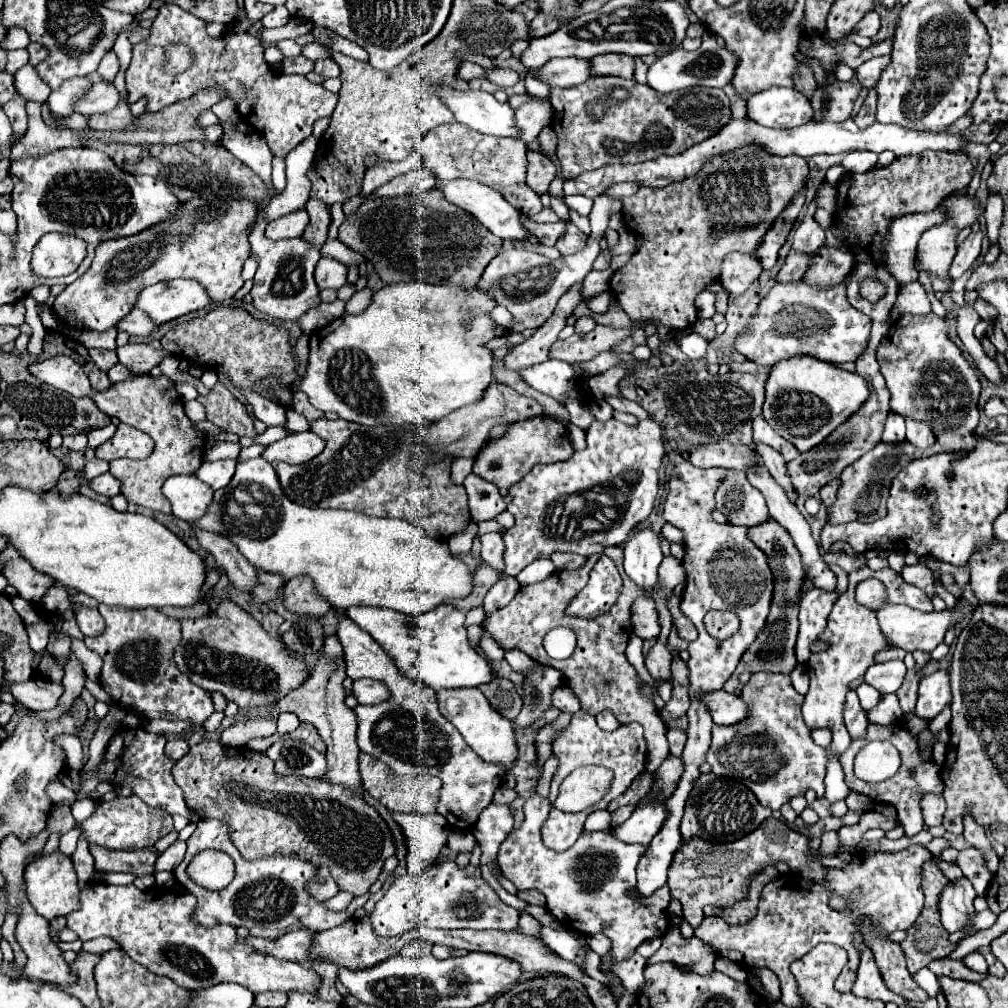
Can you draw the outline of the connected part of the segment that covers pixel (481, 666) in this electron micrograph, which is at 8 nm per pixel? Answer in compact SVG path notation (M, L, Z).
M444 604L420 616L408 616L386 608L352 606L346 610L346 616L352 618L354 624L368 632L388 652L404 676L416 678L434 690L478 688L498 678L498 672L494 672L490 660L472 648L468 632L464 628L464 614L454 606Z

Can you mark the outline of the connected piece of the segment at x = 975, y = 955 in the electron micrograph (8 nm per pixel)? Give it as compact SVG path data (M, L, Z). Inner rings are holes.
M972 952L968 954L964 960L962 960L970 970L976 970L976 972L988 972L988 964L984 960L984 956L980 952Z

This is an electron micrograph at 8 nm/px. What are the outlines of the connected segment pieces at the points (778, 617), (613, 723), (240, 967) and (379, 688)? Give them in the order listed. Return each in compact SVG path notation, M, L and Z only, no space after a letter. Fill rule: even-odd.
M768 518L766 524L758 524L756 528L748 528L748 538L766 552L768 556L768 564L774 572L774 598L772 598L772 606L770 606L770 614L768 620L764 624L764 628L760 630L758 638L754 644L748 646L748 652L744 652L742 660L738 662L738 668L734 672L734 676L724 684L726 692L734 692L738 686L738 676L742 672L782 672L782 674L790 674L796 668L796 656L794 656L794 644L796 644L796 634L798 634L798 602L800 602L800 586L804 582L804 566L800 562L800 552L792 540L792 536L788 536L786 528L780 528L780 524L776 524L776 520Z
M604 710L604 712L600 712L598 716L596 716L596 722L598 722L598 726L602 728L602 730L608 730L608 732L612 732L612 730L616 730L618 726L620 726L620 722L612 716L612 712L608 712L608 710Z
M88 882L80 890L80 910L66 916L66 920L68 920L66 926L70 930L74 930L82 942L98 938L98 936L114 938L128 952L128 956L134 962L146 966L150 972L154 972L158 976L168 976L180 988L186 988L186 990L208 988L218 982L236 982L254 994L270 992L270 990L306 994L306 992L320 990L322 978L316 974L316 970L312 966L302 966L296 962L282 962L272 956L254 952L254 948L250 948L250 946L238 944L234 926L202 928L192 918L194 908L196 908L196 898L186 892L174 892L174 890L162 890L162 888L152 888L152 890L144 892L144 890L138 890L134 884L110 886L104 882Z
M360 678L360 680L354 680L352 694L356 696L358 704L380 704L388 700L388 686L380 680Z

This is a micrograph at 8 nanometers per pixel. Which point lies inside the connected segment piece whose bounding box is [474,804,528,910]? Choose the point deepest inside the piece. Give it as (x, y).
(495, 823)

